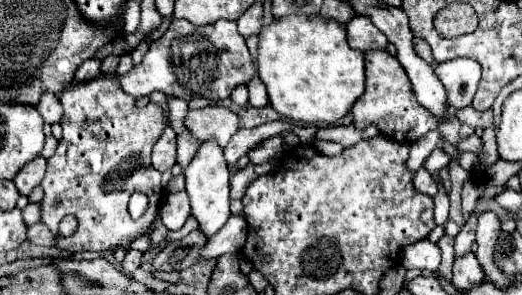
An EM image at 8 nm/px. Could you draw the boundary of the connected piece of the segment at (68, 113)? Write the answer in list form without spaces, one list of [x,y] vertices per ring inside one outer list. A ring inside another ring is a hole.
[[[98,76],[90,82],[76,82],[66,88],[60,96],[64,106],[64,138],[58,144],[56,154],[48,160],[48,172],[42,182],[44,198],[40,200],[40,220],[52,230],[58,232],[58,224],[64,216],[74,214],[78,218],[78,230],[68,238],[58,238],[58,248],[68,252],[104,252],[120,242],[130,242],[138,238],[140,230],[146,228],[156,216],[156,204],[160,200],[160,178],[162,172],[152,168],[150,152],[156,138],[164,132],[162,108],[158,104],[148,104],[144,108],[136,106],[134,96],[126,94],[116,76]],[[134,192],[144,192],[148,196],[148,208],[144,216],[136,222],[128,214],[128,200]]]

